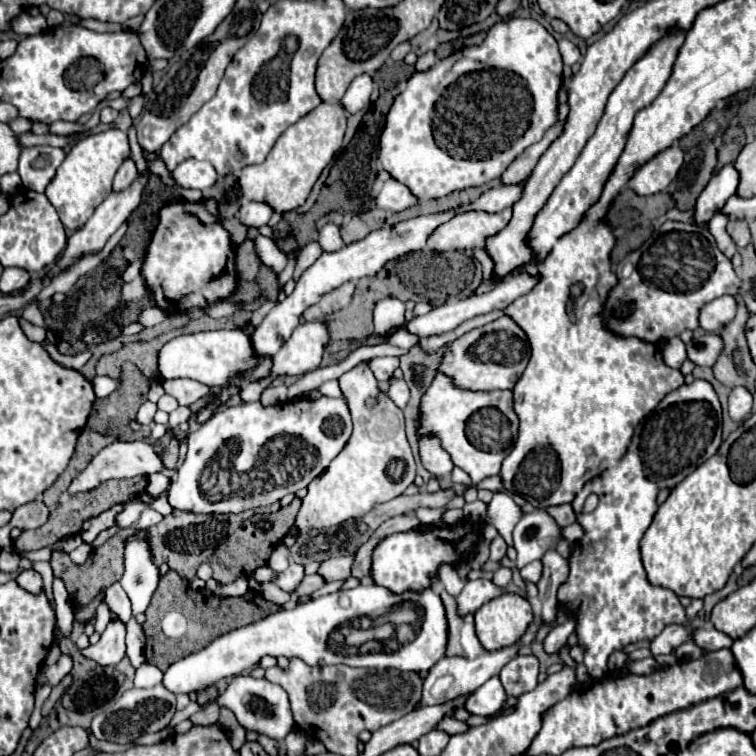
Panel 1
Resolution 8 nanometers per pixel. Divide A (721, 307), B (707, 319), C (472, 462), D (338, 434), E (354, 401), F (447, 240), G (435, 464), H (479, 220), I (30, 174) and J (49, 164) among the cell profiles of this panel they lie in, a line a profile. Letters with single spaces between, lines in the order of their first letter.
A B
C
D
E
F H
G
I J

